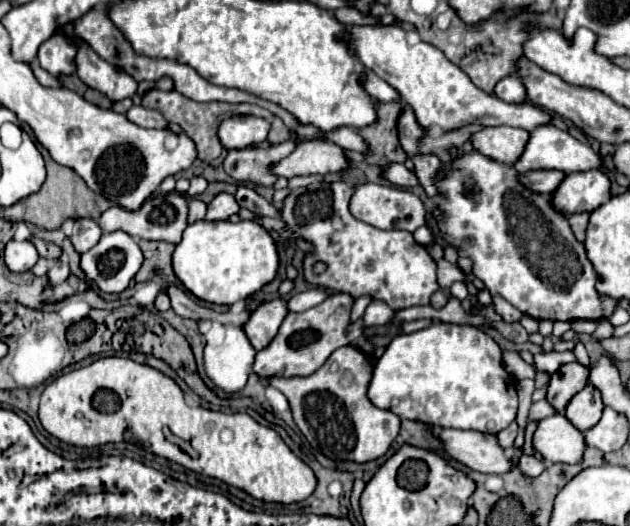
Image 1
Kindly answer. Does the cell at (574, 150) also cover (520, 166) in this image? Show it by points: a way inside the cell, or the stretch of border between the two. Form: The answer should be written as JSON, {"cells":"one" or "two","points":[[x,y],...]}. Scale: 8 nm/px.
{"cells":"one","points":[[547,156]]}

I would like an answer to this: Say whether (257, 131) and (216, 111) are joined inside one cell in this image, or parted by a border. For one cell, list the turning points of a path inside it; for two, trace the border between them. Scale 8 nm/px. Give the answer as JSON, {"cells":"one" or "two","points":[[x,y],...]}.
{"cells":"two","points":[[225,152],[223,145],[221,145],[221,142],[217,137],[219,125],[225,119],[237,115],[250,115],[253,117],[260,117],[270,121]]}

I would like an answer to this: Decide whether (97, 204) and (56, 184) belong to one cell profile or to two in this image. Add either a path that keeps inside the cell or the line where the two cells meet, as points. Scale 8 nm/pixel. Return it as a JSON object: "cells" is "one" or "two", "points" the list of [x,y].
{"cells":"one","points":[[75,199]]}

